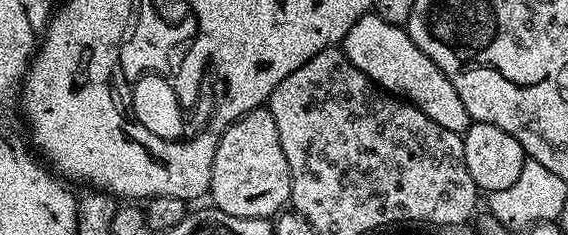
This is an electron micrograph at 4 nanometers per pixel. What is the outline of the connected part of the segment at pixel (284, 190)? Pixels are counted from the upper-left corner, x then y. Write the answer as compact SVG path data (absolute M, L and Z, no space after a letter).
M268 108L245 114L220 134L208 191L208 196L217 204L214 205L216 212L236 217L276 218L290 204L292 182L289 164L279 143L279 131L275 131L275 119Z

